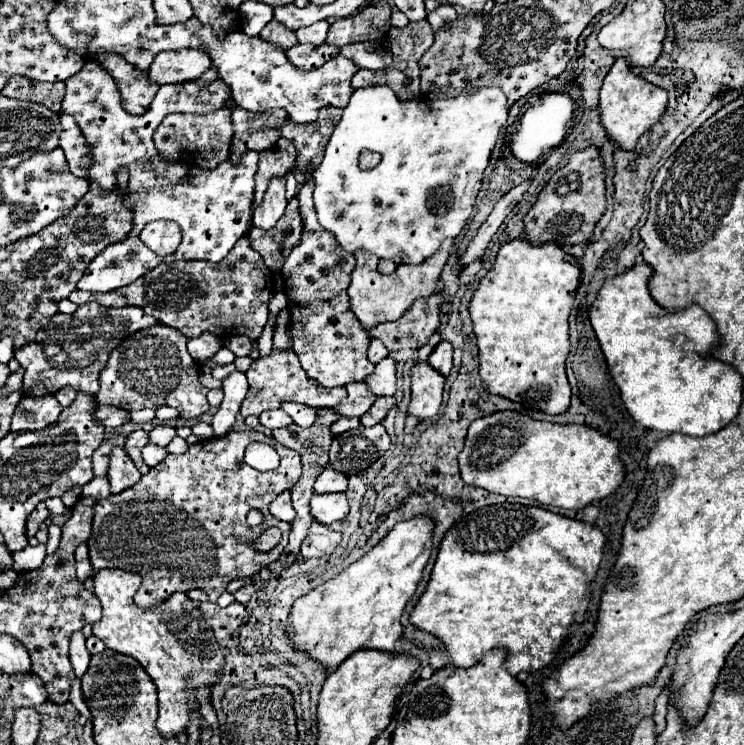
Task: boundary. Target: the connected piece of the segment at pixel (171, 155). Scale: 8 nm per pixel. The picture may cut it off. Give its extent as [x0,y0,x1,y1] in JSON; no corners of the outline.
[154,108,232,168]

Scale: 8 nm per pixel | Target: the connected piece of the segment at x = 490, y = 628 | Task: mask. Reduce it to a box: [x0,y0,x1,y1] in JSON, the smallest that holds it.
[410,502,606,676]

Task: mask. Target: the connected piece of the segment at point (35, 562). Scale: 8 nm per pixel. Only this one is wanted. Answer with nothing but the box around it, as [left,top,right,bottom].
[14,544,46,574]

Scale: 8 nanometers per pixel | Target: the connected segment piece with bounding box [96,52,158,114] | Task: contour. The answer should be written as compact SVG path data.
M100 52L96 60L114 76L122 94L122 106L132 114L142 114L158 92L158 84L152 84L146 72L140 72L116 54Z

